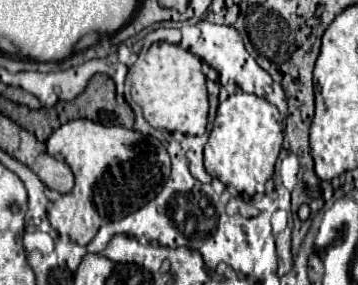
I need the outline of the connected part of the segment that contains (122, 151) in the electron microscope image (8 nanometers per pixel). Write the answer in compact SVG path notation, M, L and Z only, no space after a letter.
M75 119L55 129L51 137L47 139L47 151L59 151L57 157L63 159L75 175L73 191L63 195L59 201L55 201L49 207L49 221L59 233L69 235L69 239L79 245L87 245L95 237L101 225L113 219L127 217L135 213L139 207L147 205L163 189L163 171L165 171L165 181L167 181L167 175L171 173L169 155L159 139L137 133L133 129L117 127L117 125L107 127L101 123L93 123L89 119Z

